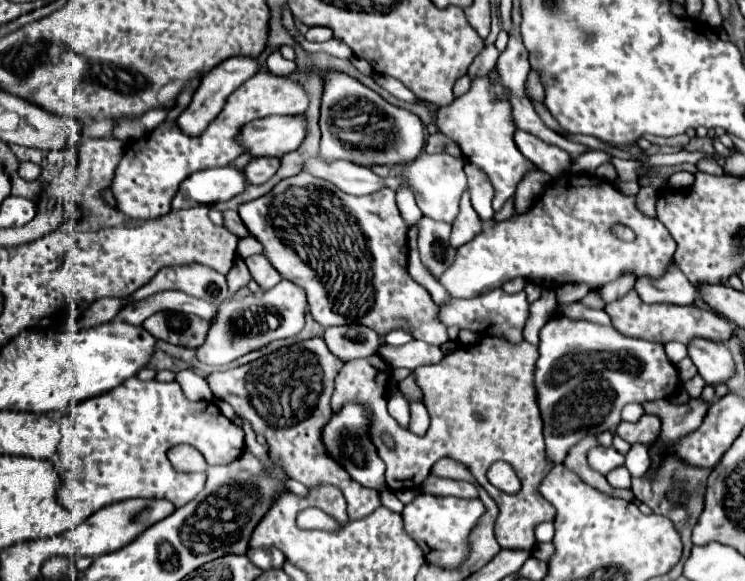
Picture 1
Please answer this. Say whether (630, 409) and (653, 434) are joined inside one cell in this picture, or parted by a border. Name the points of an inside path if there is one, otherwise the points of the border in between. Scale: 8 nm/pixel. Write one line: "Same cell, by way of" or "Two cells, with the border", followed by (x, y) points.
Two cells, with the border (622, 421), (635, 423), (638, 422), (641, 419), (641, 416), (644, 416), (646, 413)

